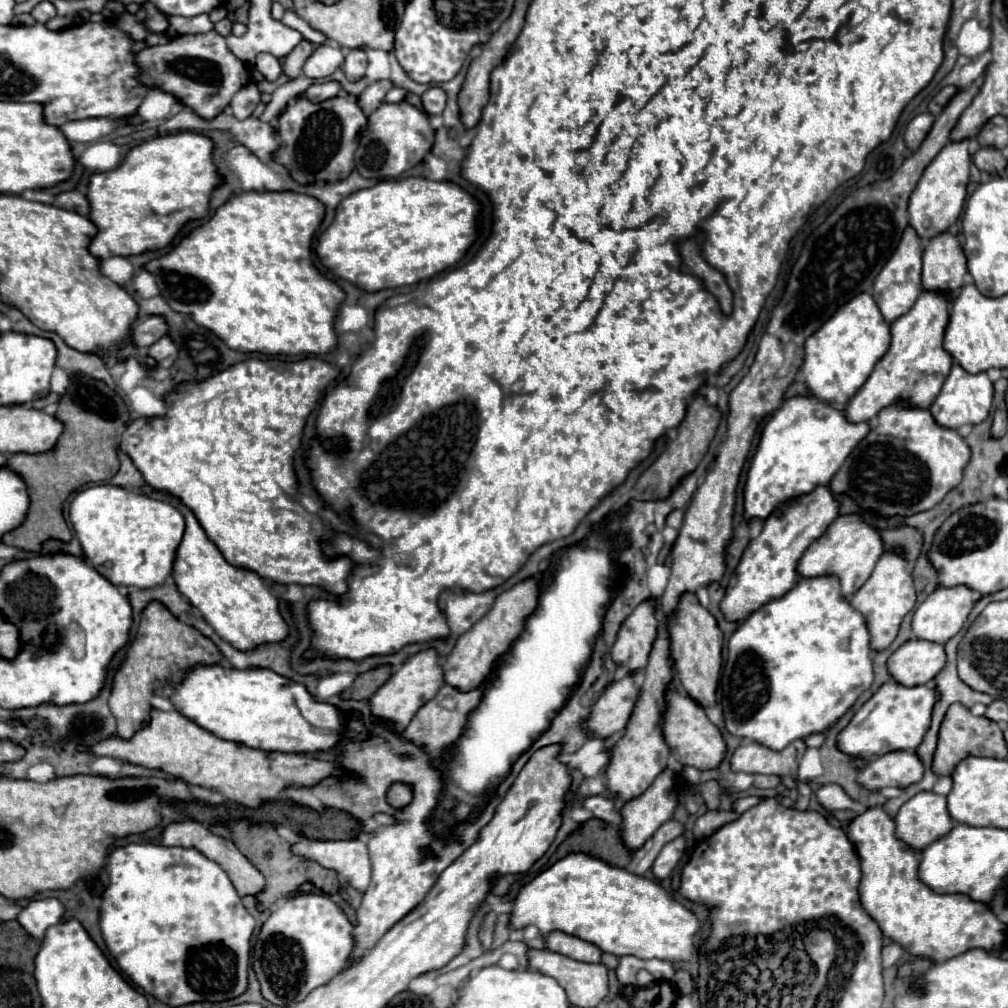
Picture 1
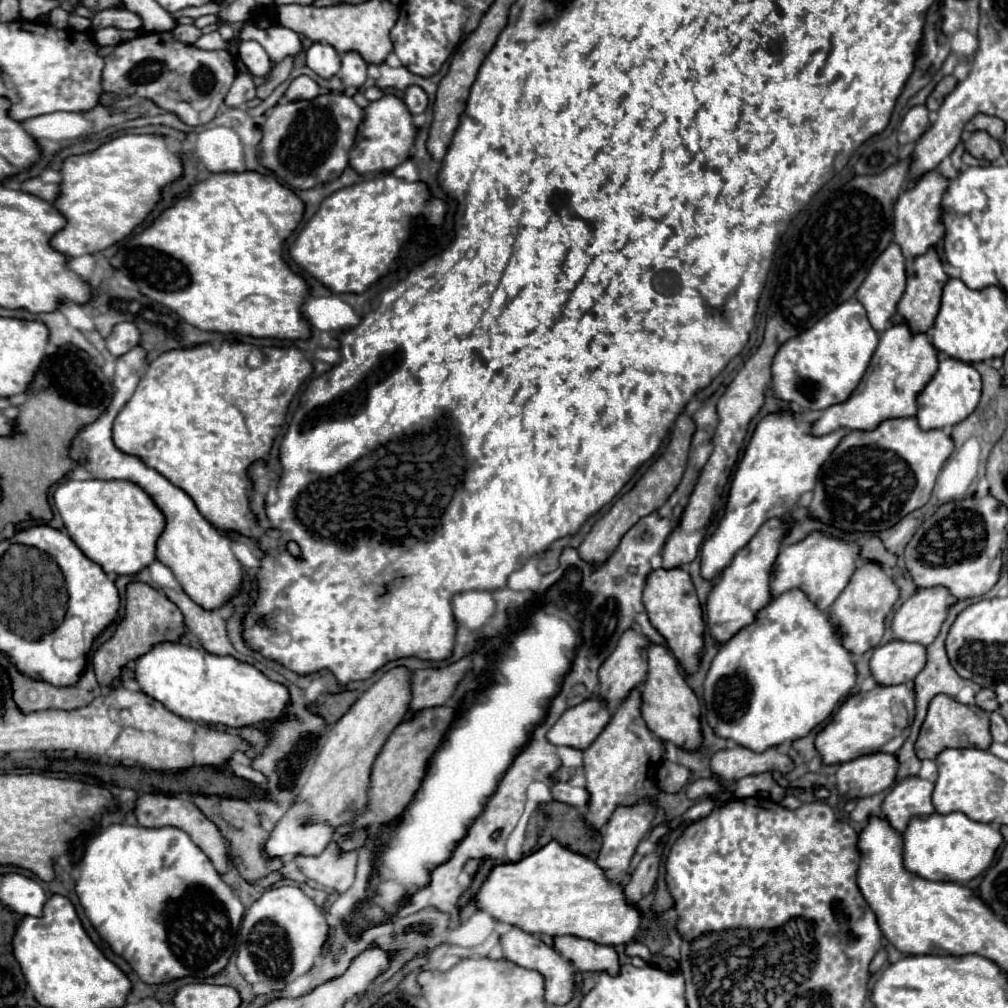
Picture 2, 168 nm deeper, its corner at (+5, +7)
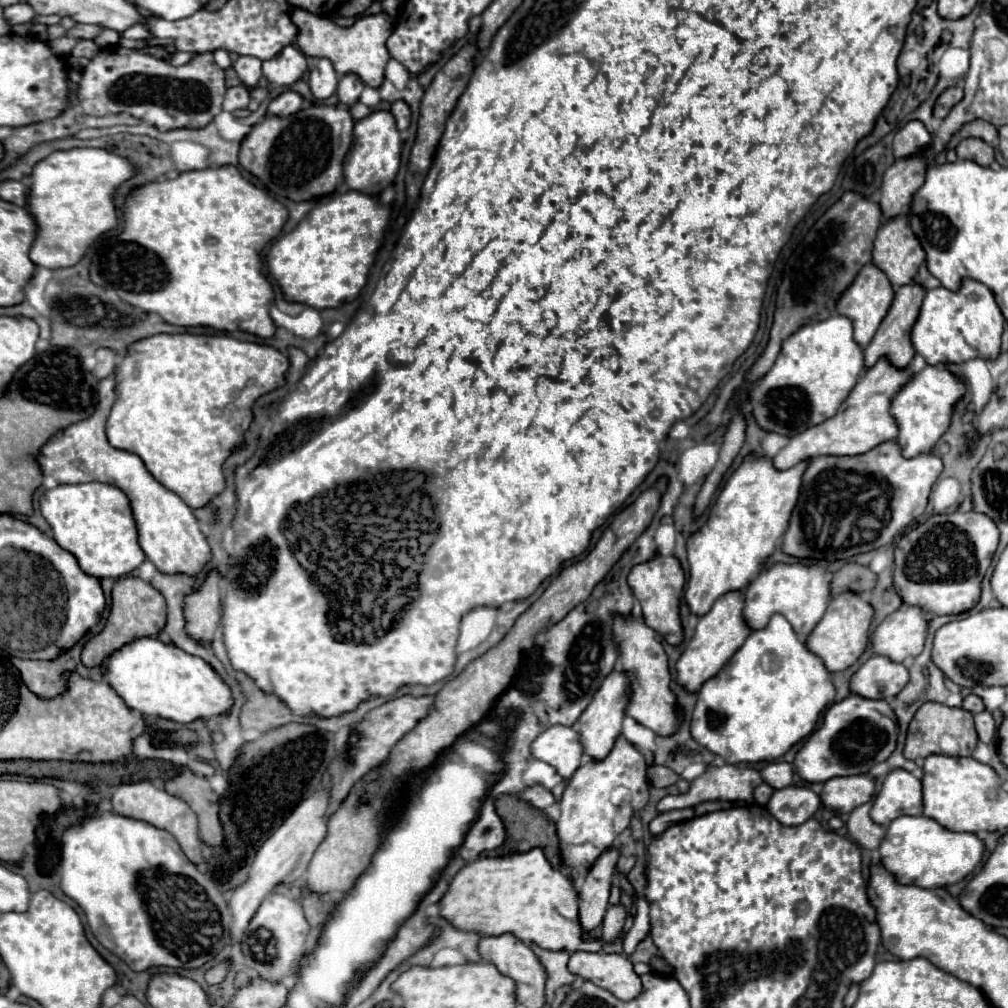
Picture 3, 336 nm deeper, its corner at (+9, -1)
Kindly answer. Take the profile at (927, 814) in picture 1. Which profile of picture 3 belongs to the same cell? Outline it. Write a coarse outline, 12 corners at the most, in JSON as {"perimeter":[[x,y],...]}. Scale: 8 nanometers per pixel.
{"perimeter":[[909,771],[887,775],[871,819],[887,827],[923,813],[923,787]]}

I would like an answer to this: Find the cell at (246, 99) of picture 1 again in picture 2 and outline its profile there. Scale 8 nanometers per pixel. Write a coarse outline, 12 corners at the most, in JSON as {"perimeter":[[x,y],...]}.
{"perimeter":[[249,73],[235,77],[227,107],[239,107],[255,97],[255,83]]}

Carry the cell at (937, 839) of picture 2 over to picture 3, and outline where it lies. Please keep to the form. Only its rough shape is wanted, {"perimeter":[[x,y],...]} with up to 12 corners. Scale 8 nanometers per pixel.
{"perimeter":[[925,815],[887,827],[881,863],[899,883],[947,887],[985,843]]}

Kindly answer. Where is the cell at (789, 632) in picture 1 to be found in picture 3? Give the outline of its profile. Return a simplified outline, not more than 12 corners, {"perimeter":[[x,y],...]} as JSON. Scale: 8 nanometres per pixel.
{"perimeter":[[781,613],[701,685],[699,745],[773,761],[835,685]]}

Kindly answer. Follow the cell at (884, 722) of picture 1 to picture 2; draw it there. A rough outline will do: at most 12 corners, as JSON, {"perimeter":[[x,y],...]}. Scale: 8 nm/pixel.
{"perimeter":[[877,685],[845,699],[815,737],[825,765],[895,755],[915,693]]}

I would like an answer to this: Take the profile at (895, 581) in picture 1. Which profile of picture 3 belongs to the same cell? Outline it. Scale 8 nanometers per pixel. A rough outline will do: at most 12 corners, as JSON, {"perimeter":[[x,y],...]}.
{"perimeter":[[831,599],[807,647],[835,673],[865,651],[873,607]]}

